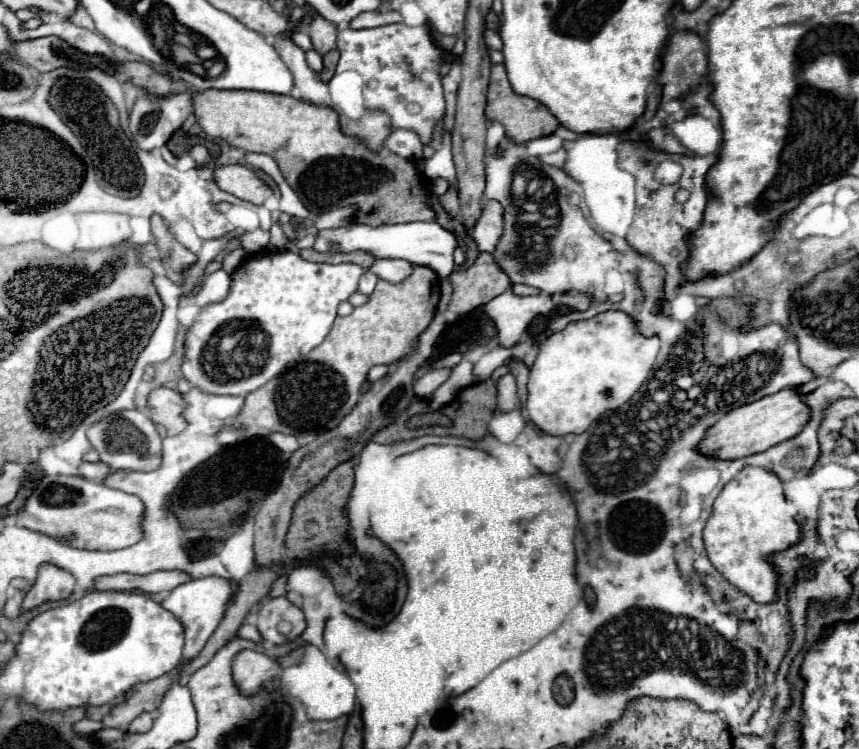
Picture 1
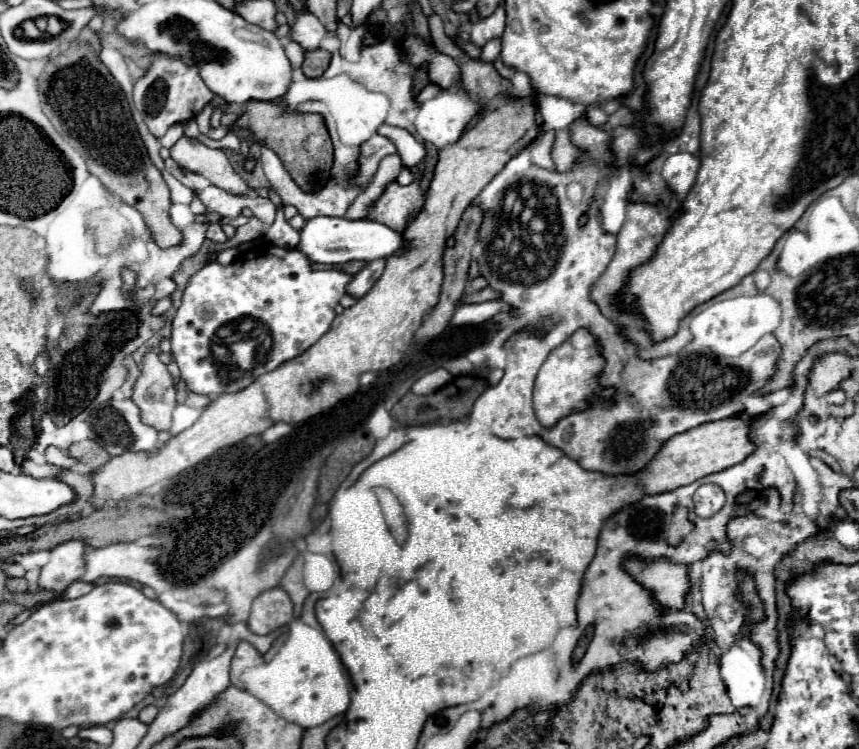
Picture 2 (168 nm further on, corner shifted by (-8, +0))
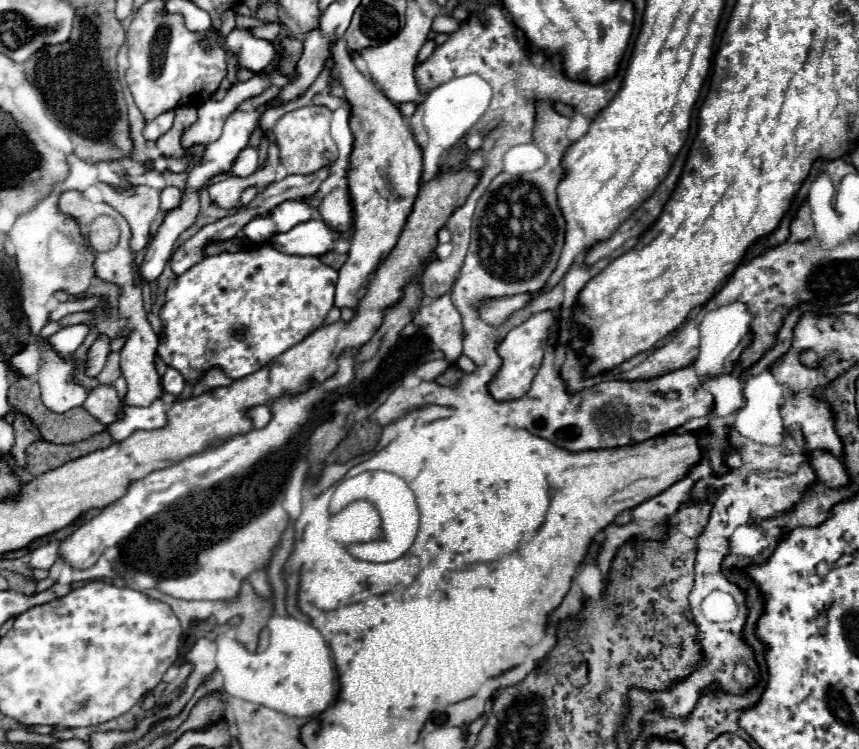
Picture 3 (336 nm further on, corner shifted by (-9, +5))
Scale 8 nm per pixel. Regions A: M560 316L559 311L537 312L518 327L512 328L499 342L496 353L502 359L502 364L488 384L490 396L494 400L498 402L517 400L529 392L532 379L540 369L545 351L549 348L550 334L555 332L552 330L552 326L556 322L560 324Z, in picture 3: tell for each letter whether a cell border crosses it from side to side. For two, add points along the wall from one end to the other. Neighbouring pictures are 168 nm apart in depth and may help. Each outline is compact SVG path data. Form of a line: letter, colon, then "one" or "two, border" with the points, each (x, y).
A: one

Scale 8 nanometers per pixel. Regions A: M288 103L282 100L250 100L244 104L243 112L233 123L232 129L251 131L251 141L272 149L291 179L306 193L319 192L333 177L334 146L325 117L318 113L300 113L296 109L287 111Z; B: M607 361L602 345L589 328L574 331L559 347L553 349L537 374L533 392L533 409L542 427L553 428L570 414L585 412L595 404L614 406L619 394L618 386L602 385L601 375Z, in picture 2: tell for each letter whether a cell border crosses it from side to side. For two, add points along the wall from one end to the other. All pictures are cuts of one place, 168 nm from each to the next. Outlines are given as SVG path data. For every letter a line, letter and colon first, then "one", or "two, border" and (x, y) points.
A: one
B: one

